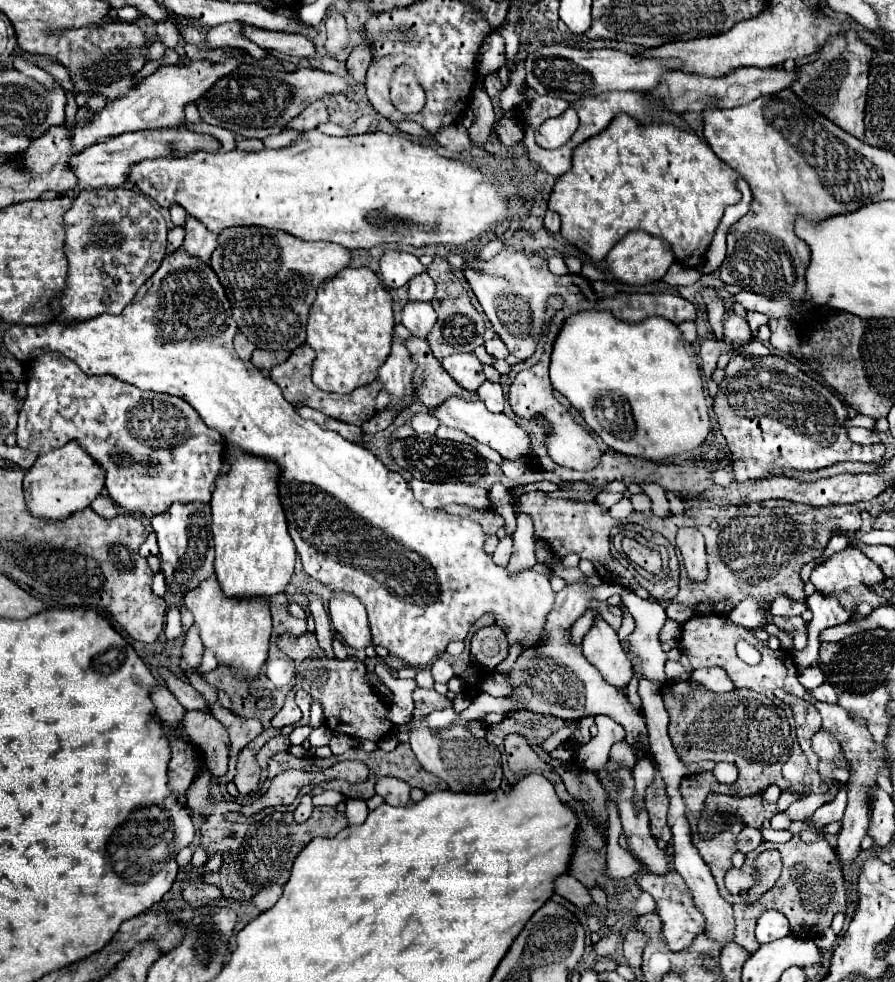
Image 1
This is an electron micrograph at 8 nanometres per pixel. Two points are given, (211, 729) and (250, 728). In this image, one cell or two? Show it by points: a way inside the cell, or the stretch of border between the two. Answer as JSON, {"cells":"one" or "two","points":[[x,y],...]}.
{"cells":"two","points":[[211,712],[212,715],[218,721],[220,721],[220,723],[222,723],[222,725],[226,728],[229,737],[228,770],[224,776],[217,779]]}

